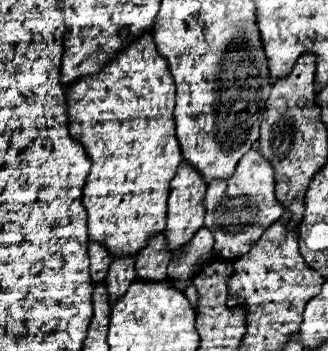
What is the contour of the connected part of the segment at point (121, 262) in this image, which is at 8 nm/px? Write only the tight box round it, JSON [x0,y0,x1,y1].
[106,254,136,302]

